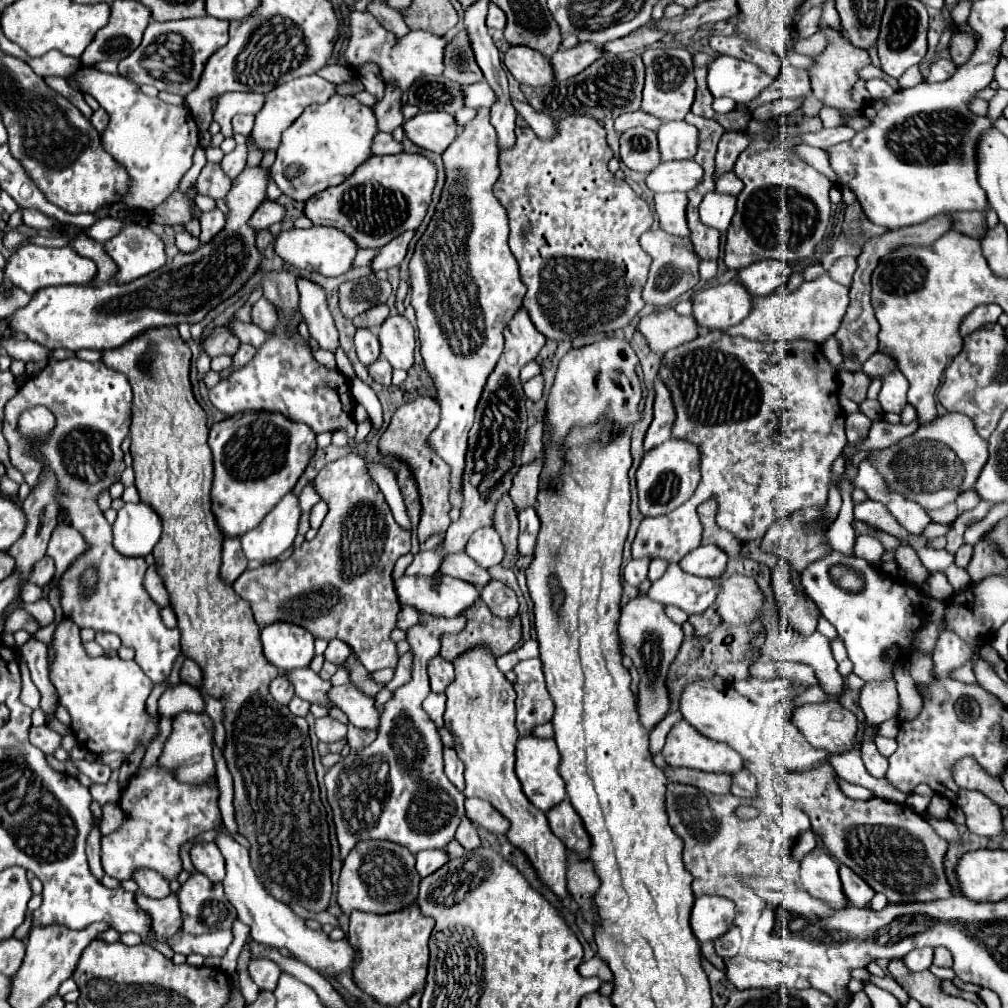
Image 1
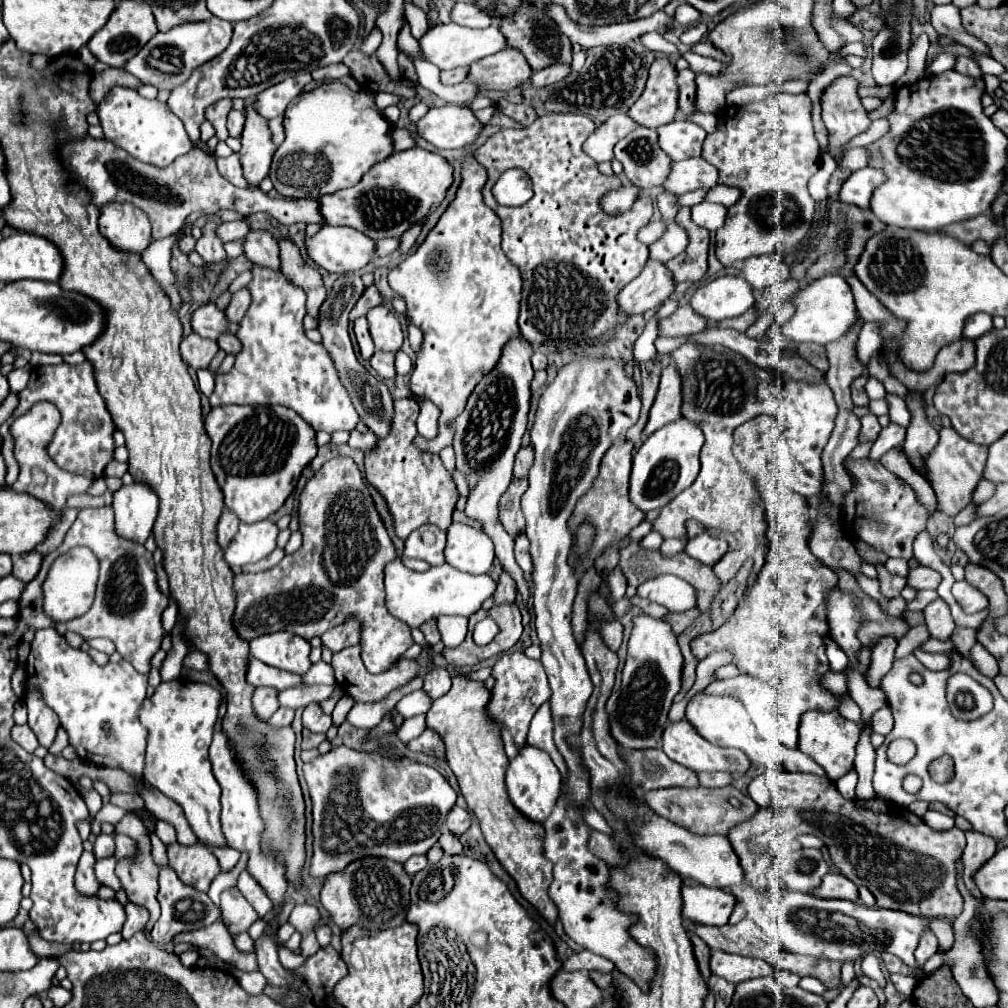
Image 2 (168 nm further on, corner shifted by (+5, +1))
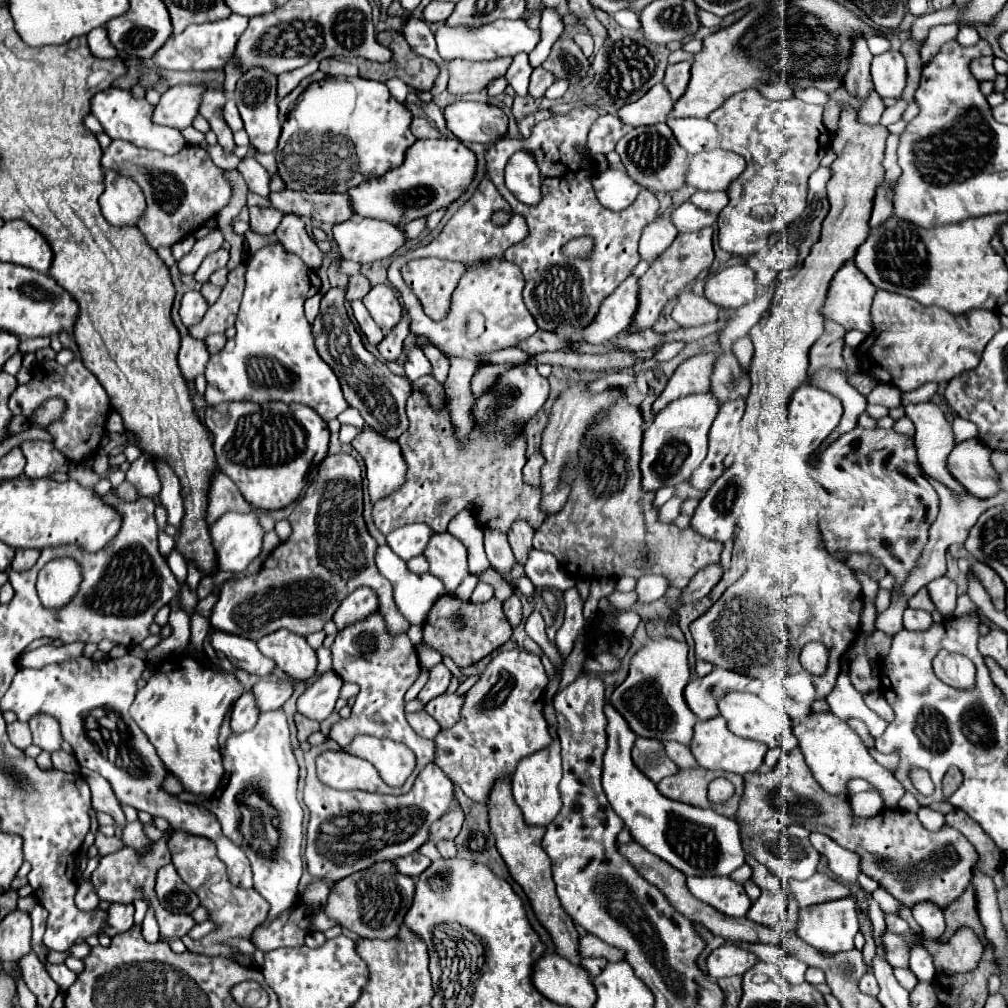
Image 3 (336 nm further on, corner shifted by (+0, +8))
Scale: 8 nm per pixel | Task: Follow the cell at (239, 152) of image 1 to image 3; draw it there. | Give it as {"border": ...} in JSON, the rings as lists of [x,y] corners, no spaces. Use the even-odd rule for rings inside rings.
{"border":[[[250,153],[242,159],[242,163],[236,167],[236,171],[244,177],[244,181],[246,181],[248,189],[252,193],[268,197],[268,193],[270,193],[270,175]]]}

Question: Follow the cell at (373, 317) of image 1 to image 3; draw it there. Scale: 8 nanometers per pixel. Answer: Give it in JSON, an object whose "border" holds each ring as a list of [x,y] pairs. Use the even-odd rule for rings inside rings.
{"border":[[[352,275],[348,281],[348,301],[356,301],[356,299],[364,299],[372,289],[372,283],[364,277],[364,275]]]}

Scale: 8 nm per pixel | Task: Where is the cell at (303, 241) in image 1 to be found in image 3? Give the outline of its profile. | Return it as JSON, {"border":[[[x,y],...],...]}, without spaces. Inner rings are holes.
{"border":[[[352,217],[334,225],[332,235],[338,243],[342,259],[356,263],[386,259],[406,241],[400,227],[366,217]]]}

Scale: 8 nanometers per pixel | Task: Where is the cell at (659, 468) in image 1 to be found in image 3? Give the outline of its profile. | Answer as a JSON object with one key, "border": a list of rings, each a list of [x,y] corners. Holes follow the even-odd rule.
{"border":[[[688,395],[676,403],[666,405],[656,417],[654,423],[644,431],[642,441],[642,487],[644,491],[658,491],[660,487],[676,487],[678,483],[690,479],[694,469],[700,467],[708,453],[708,429],[718,413],[718,403],[712,395]]]}

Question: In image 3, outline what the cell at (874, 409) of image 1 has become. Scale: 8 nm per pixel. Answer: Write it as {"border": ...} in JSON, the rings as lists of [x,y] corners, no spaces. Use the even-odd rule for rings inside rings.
{"border":[[[930,382],[912,392],[901,392],[901,405],[905,407],[908,404],[916,404],[929,401],[938,391],[939,384]]]}

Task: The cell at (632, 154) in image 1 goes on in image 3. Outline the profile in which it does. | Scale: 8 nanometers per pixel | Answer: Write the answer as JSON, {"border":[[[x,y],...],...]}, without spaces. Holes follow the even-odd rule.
{"border":[[[666,123],[642,125],[642,127],[632,129],[628,135],[624,135],[618,141],[616,153],[622,157],[622,163],[628,171],[628,175],[650,191],[668,191],[670,193],[684,185],[688,155],[686,155],[686,151],[682,151],[682,147],[678,147],[678,141],[674,139],[674,135]]]}

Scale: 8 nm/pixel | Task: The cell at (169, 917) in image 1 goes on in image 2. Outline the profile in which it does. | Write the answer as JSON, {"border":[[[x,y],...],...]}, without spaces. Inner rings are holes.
{"border":[[[129,902],[129,904],[125,906],[125,924],[123,924],[123,928],[121,928],[121,936],[123,936],[125,940],[129,940],[135,932],[139,932],[139,930],[145,928],[147,918],[149,918],[149,912],[147,912],[145,908],[135,906],[133,902]]]}

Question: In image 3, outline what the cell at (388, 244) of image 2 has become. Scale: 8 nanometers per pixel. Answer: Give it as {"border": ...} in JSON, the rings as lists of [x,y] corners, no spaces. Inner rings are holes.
{"border":[[[416,219],[416,221],[406,223],[402,229],[406,233],[406,239],[416,239],[426,229],[426,225],[424,225],[424,219]]]}

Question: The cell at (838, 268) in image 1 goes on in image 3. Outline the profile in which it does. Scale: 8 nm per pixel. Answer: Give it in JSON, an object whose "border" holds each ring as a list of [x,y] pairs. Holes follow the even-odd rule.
{"border":[[[878,289],[872,303],[874,331],[858,347],[862,371],[902,391],[918,389],[924,383],[948,383],[950,377],[980,363],[986,343],[1000,331],[998,313],[970,311],[952,317],[940,307],[924,307],[916,299]],[[896,375],[900,375],[900,385]]]}

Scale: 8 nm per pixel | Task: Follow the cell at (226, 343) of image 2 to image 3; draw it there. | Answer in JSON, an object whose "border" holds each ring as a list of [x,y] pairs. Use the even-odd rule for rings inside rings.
{"border":[[[244,263],[234,271],[230,271],[228,283],[224,285],[220,299],[214,305],[210,305],[206,317],[198,327],[190,327],[192,337],[204,339],[212,333],[224,333],[228,327],[234,327],[240,299],[244,293],[244,271],[246,271]]]}

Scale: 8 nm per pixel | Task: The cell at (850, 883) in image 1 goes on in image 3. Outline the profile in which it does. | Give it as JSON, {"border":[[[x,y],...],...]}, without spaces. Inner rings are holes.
{"border":[[[814,873],[806,881],[786,881],[786,887],[792,891],[800,907],[814,905],[814,903],[824,903],[824,901],[834,901],[852,895],[852,889],[840,881],[830,879],[824,873]]]}

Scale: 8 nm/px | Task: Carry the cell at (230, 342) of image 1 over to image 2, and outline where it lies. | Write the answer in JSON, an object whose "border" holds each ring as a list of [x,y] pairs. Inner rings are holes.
{"border":[[[189,334],[181,342],[181,360],[185,360],[187,366],[191,366],[193,370],[201,370],[209,366],[217,350],[219,346],[215,340],[207,340],[197,334]]]}

